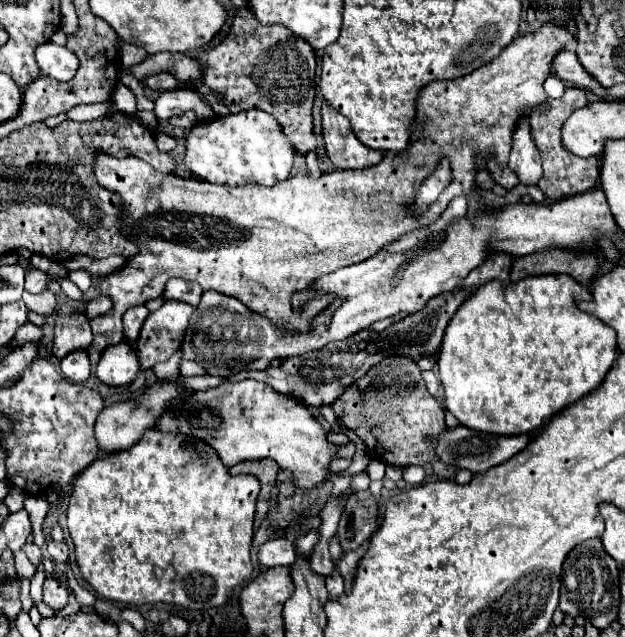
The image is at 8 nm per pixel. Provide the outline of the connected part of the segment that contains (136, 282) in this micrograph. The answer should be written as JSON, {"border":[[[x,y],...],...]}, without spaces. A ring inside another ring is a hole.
{"border":[[[546,22],[546,24],[540,26],[538,32],[528,32],[528,34],[518,36],[516,40],[512,40],[512,44],[508,44],[496,58],[492,58],[488,64],[476,68],[474,72],[470,72],[470,74],[466,74],[466,76],[462,76],[462,78],[434,80],[430,86],[426,86],[426,88],[420,92],[420,98],[418,98],[418,114],[416,114],[416,126],[414,126],[414,134],[412,134],[410,146],[408,146],[404,152],[388,152],[388,154],[384,156],[382,164],[378,166],[378,170],[376,170],[374,176],[368,176],[368,170],[356,170],[356,172],[354,172],[354,170],[332,170],[332,172],[328,172],[328,174],[322,174],[318,180],[312,178],[312,176],[308,176],[308,174],[304,174],[304,176],[290,176],[290,178],[286,178],[286,180],[274,184],[272,188],[254,188],[252,184],[246,184],[246,186],[242,186],[242,188],[230,188],[230,186],[210,184],[210,182],[206,182],[206,180],[182,178],[182,176],[174,176],[174,174],[160,174],[160,172],[156,172],[150,164],[146,164],[144,160],[138,160],[138,158],[120,158],[120,160],[118,160],[118,158],[106,156],[106,154],[98,154],[96,166],[94,166],[94,174],[96,174],[98,182],[100,182],[104,188],[108,188],[108,190],[112,190],[112,192],[116,192],[116,194],[122,196],[122,216],[120,216],[122,222],[124,222],[124,228],[122,228],[122,230],[124,230],[124,236],[126,236],[126,238],[130,238],[134,244],[138,244],[140,252],[126,264],[124,270],[118,270],[118,272],[114,272],[114,274],[110,274],[110,276],[106,276],[106,278],[100,280],[100,286],[98,286],[100,292],[102,292],[104,296],[110,296],[112,302],[114,302],[114,306],[112,306],[112,312],[110,312],[108,316],[102,316],[102,318],[98,316],[98,318],[92,318],[92,322],[90,322],[90,324],[92,324],[92,332],[94,332],[94,342],[92,342],[90,348],[88,348],[88,352],[90,352],[90,364],[96,366],[96,364],[98,364],[98,358],[100,358],[98,352],[102,352],[106,346],[118,344],[118,340],[122,340],[122,330],[120,330],[120,318],[122,318],[122,314],[124,314],[130,306],[144,304],[144,302],[150,300],[150,298],[158,298],[158,296],[162,294],[162,288],[166,286],[166,280],[170,280],[170,278],[174,278],[174,276],[176,276],[176,278],[182,278],[182,280],[198,282],[204,290],[216,290],[216,292],[222,292],[222,294],[226,294],[226,296],[238,298],[238,300],[240,300],[244,306],[248,306],[252,312],[256,312],[256,314],[268,318],[276,328],[282,328],[282,332],[306,332],[306,330],[310,328],[310,322],[314,320],[314,316],[318,316],[328,304],[332,304],[332,298],[330,298],[330,294],[324,294],[324,296],[318,296],[318,298],[310,298],[310,302],[302,308],[302,312],[300,312],[300,314],[294,314],[294,312],[292,312],[292,302],[290,302],[290,298],[292,298],[296,292],[310,290],[310,288],[312,288],[312,282],[318,280],[320,276],[330,274],[330,272],[336,272],[336,270],[342,268],[342,266],[350,266],[350,264],[362,262],[362,260],[374,256],[376,252],[380,252],[388,242],[394,242],[398,236],[402,236],[402,234],[406,234],[406,232],[410,232],[410,230],[416,230],[416,228],[430,226],[432,222],[436,222],[436,220],[442,216],[442,212],[446,210],[446,206],[450,204],[452,196],[466,196],[466,194],[470,194],[474,188],[478,188],[478,186],[476,186],[476,172],[478,172],[476,160],[478,160],[478,158],[480,158],[482,162],[486,162],[488,156],[492,156],[498,164],[502,164],[502,166],[508,164],[508,154],[510,154],[510,148],[512,148],[512,134],[514,134],[518,122],[520,122],[522,118],[526,118],[526,116],[530,114],[532,108],[536,108],[536,106],[540,106],[542,102],[548,100],[548,96],[546,96],[542,84],[544,84],[544,80],[546,80],[548,76],[552,76],[552,60],[554,60],[554,56],[556,56],[560,50],[564,50],[572,40],[574,40],[574,34],[568,32],[564,26],[556,26],[556,24]],[[444,158],[450,162],[452,180],[450,180],[450,184],[444,188],[440,200],[436,200],[430,208],[426,208],[424,214],[418,216],[418,214],[414,212],[414,208],[410,208],[410,204],[414,204],[412,200],[416,198],[416,192],[418,192],[420,184],[436,170],[436,166],[438,166]],[[384,166],[392,166],[392,172],[384,172],[384,170],[386,170]]]}

